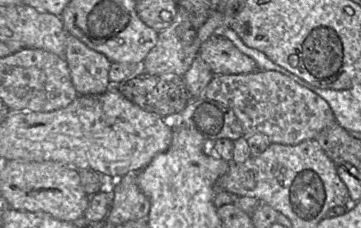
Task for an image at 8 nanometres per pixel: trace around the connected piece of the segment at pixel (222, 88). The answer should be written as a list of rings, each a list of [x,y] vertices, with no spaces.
[[[256,70],[235,75],[214,75],[205,88],[203,96],[230,108],[241,123],[245,137],[261,133],[266,135],[271,143],[296,145],[314,139],[322,129],[335,122],[333,111],[327,101],[277,71]]]

